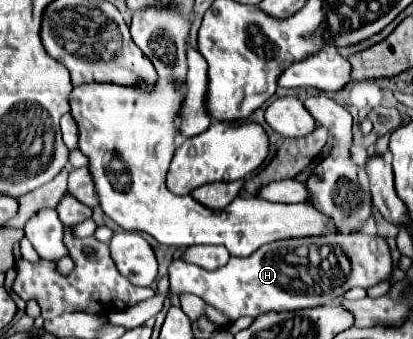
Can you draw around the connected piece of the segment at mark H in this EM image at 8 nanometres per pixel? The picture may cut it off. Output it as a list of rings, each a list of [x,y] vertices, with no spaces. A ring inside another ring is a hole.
[[[329,233],[321,237],[285,239],[253,251],[249,257],[231,257],[227,265],[207,271],[187,261],[173,261],[169,267],[169,295],[197,295],[207,305],[221,311],[229,321],[243,315],[259,317],[269,311],[299,311],[329,305],[353,287],[373,287],[389,279],[393,269],[389,245],[379,235]],[[309,247],[317,247],[309,255]],[[309,259],[313,261],[309,265]]]

